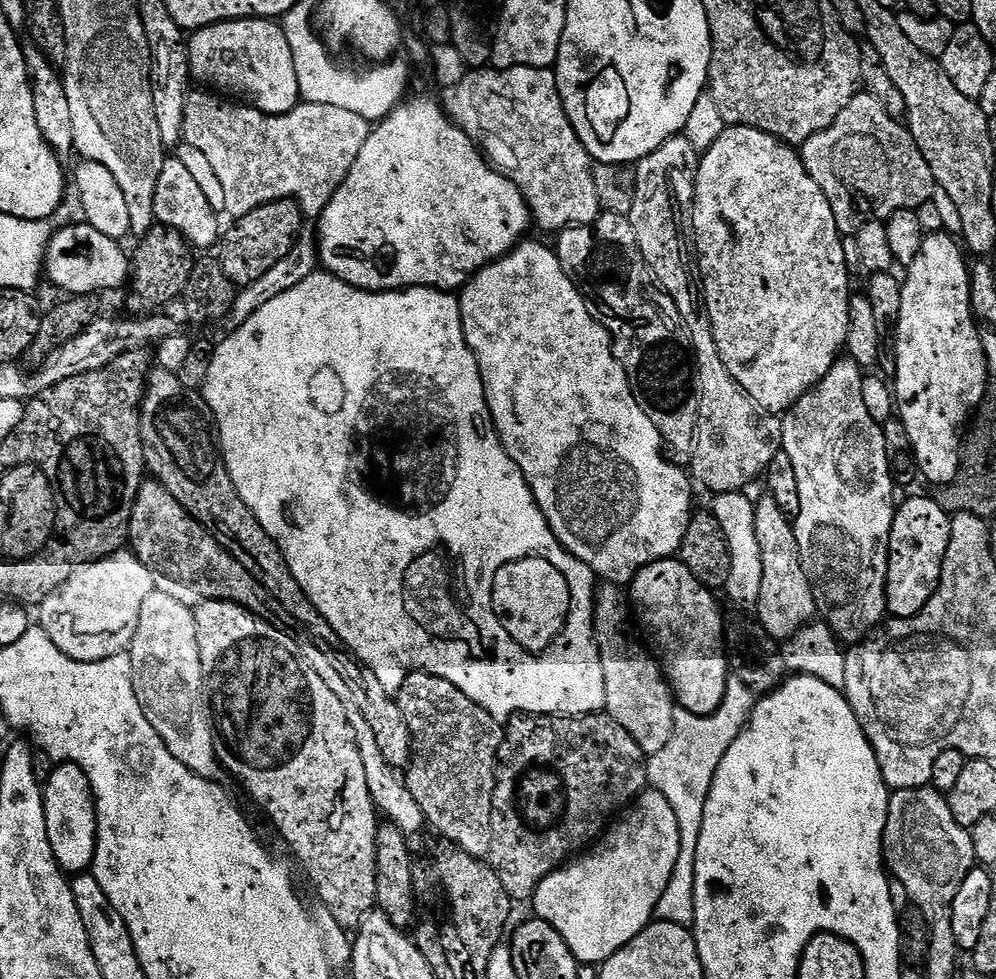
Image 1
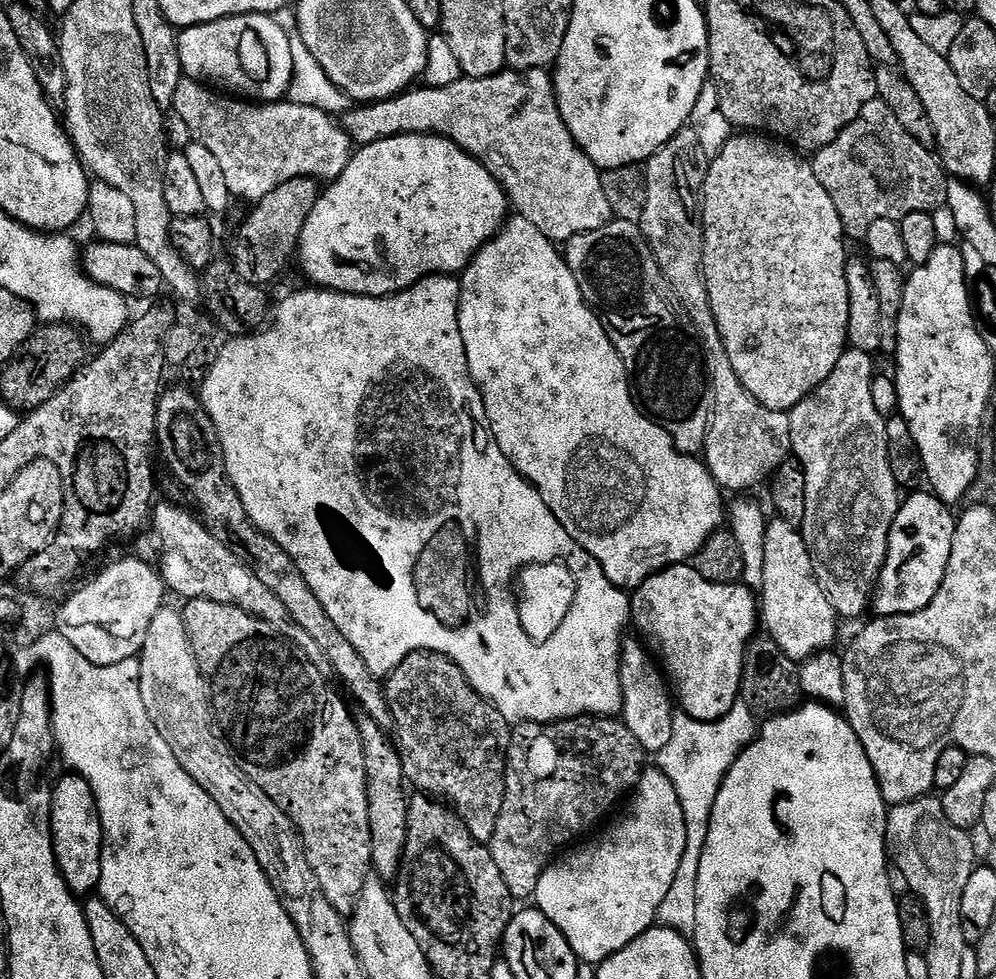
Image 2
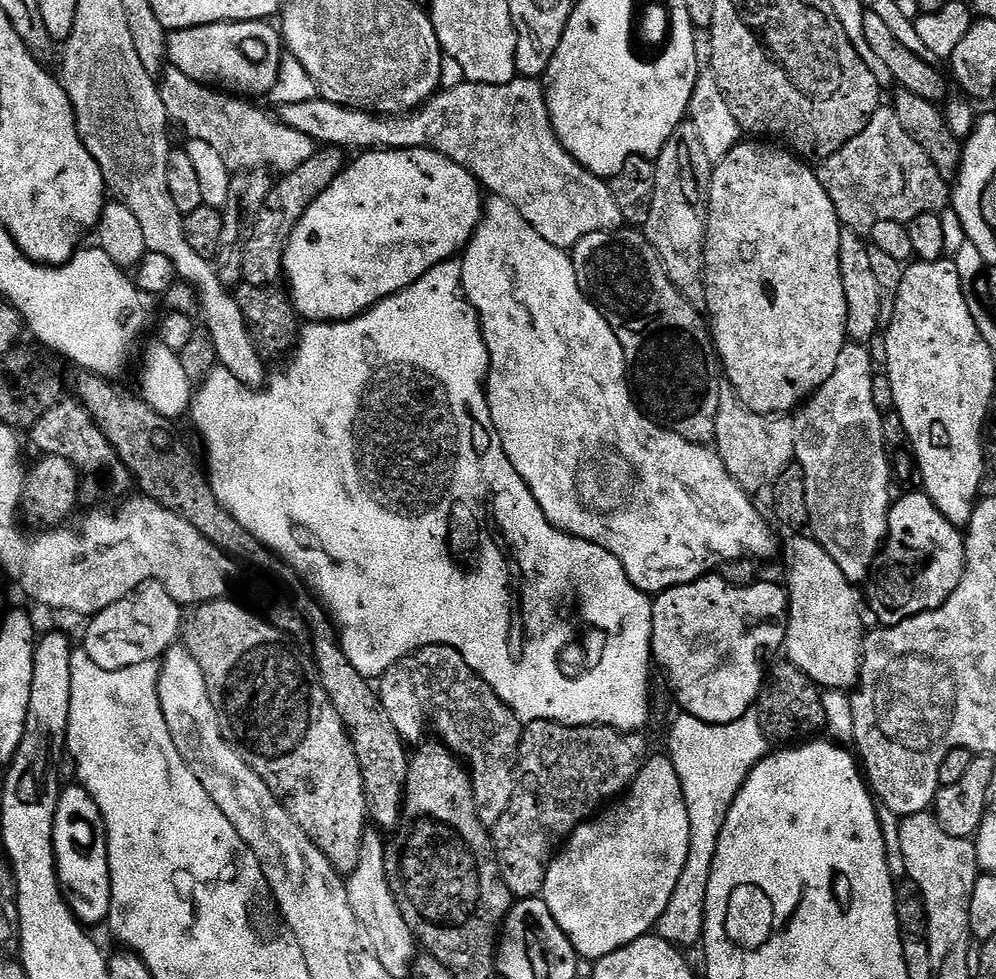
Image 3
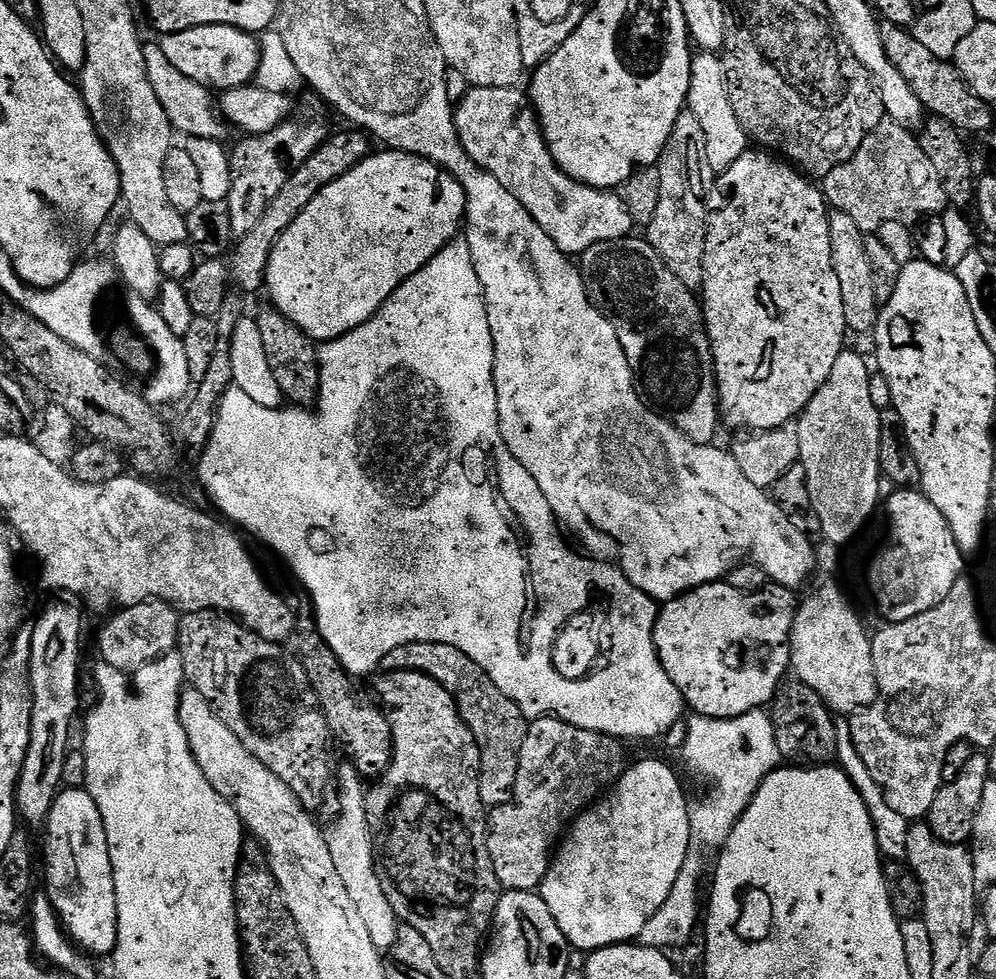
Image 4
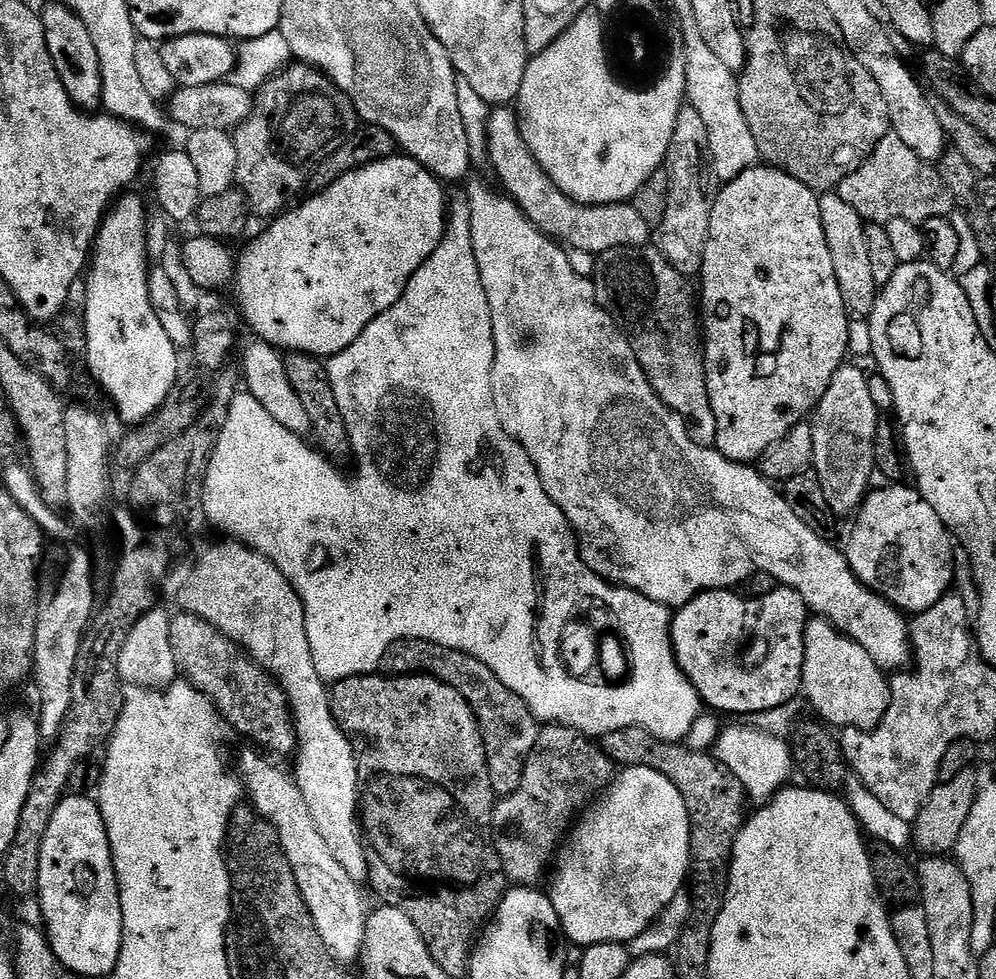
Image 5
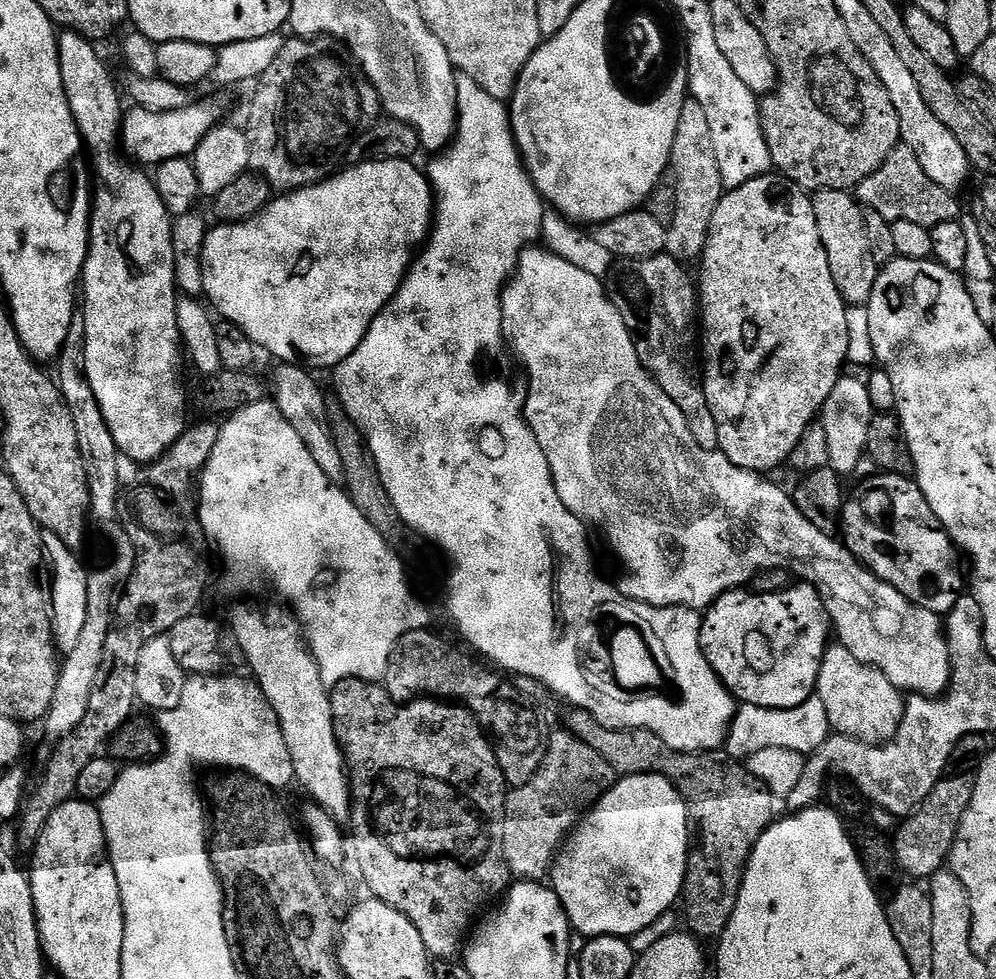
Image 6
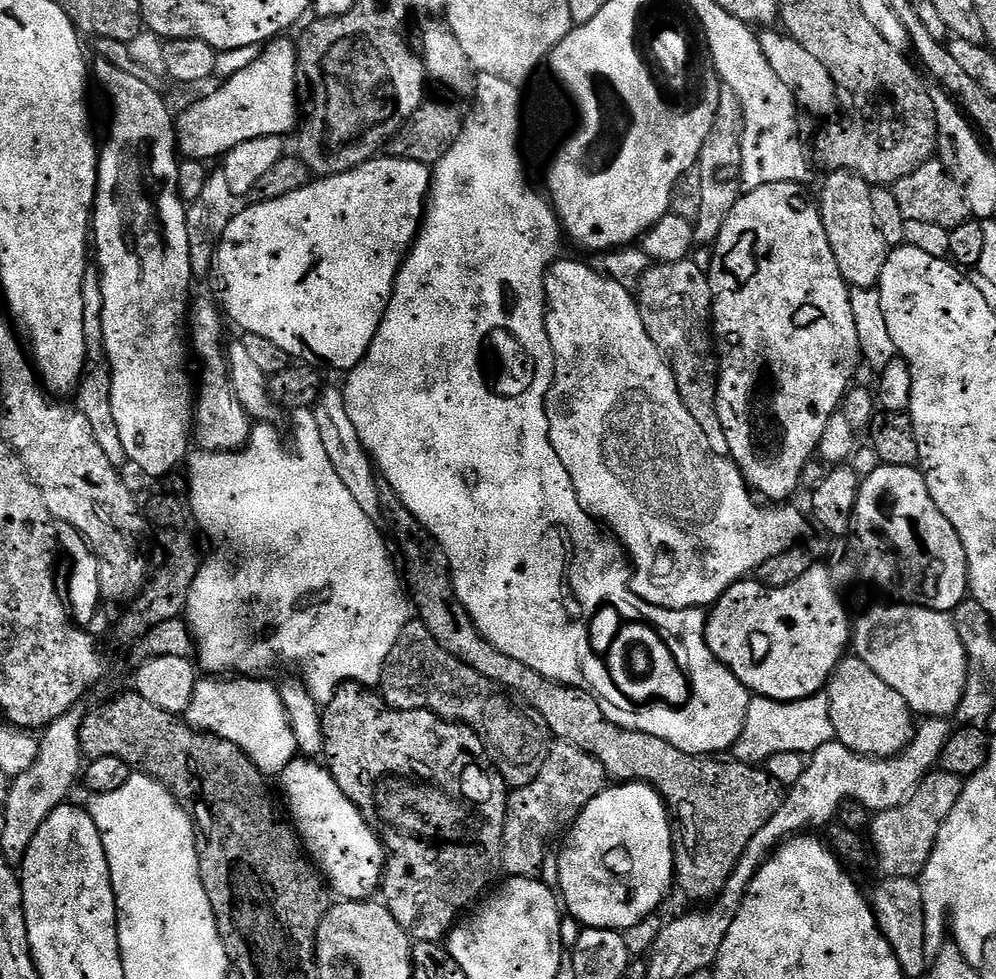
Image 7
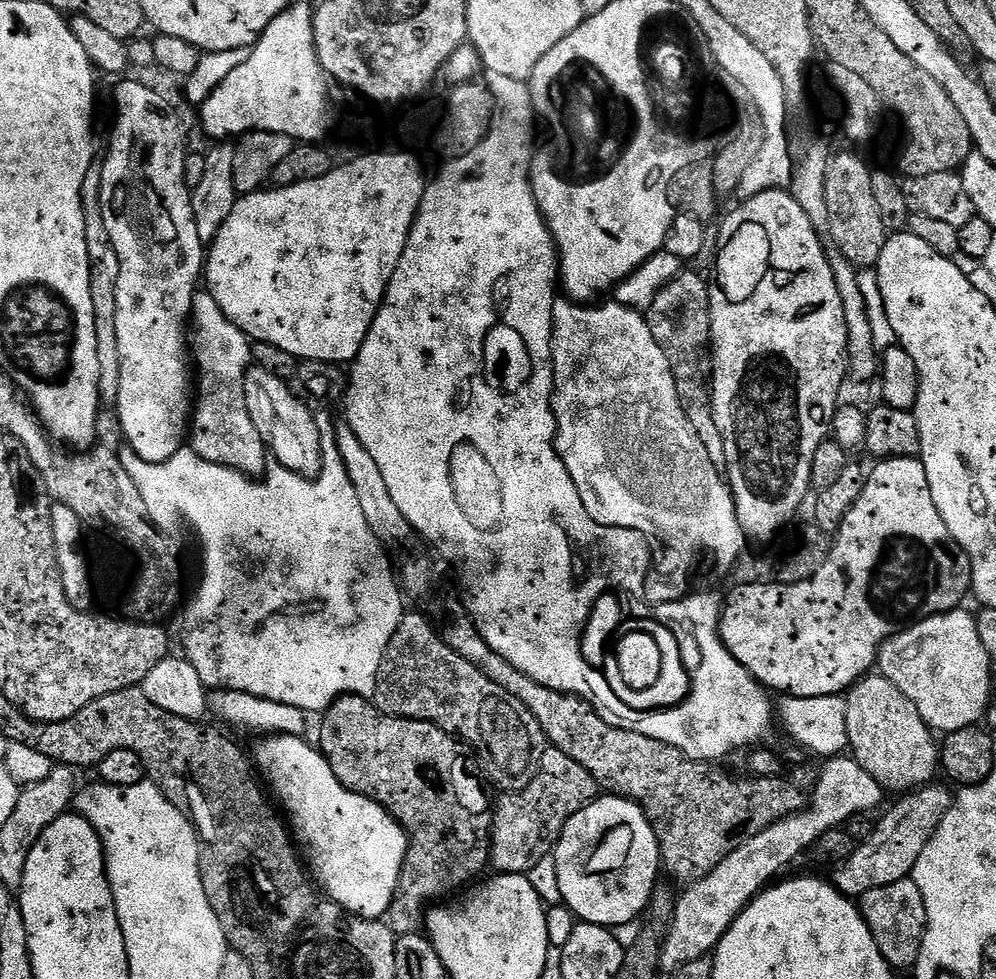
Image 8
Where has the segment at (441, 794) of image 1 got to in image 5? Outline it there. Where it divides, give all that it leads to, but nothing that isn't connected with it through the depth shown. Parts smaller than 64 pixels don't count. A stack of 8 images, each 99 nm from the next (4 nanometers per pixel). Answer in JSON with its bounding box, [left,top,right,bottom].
[382,640,541,798]

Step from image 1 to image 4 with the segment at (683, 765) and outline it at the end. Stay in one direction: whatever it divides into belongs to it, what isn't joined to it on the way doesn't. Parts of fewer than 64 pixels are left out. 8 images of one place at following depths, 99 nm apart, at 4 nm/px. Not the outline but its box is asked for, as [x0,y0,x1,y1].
[638,709,782,950]

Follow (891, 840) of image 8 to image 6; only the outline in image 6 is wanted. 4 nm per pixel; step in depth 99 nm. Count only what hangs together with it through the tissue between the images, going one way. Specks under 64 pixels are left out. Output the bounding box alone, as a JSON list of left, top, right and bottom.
[894,774,975,882]

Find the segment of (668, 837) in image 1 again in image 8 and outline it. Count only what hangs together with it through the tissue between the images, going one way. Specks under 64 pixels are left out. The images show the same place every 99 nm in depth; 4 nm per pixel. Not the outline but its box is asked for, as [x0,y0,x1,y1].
[554,795,661,926]

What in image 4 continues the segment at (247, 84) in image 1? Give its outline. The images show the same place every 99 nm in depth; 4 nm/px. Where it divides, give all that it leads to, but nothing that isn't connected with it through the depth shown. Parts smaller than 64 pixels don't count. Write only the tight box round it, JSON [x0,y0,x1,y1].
[159,24,260,94]

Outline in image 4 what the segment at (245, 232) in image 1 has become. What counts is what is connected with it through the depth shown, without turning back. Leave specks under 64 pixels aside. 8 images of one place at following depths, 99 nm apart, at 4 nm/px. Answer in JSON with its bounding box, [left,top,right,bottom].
[228,130,372,294]

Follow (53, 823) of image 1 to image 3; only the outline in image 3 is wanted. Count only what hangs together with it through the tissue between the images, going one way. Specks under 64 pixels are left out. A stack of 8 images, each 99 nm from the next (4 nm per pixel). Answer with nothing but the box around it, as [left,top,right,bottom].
[54,786,112,926]

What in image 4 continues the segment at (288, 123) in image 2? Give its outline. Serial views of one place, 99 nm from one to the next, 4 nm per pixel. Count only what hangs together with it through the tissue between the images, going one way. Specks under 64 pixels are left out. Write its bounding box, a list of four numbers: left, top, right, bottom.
[144,42,229,141]

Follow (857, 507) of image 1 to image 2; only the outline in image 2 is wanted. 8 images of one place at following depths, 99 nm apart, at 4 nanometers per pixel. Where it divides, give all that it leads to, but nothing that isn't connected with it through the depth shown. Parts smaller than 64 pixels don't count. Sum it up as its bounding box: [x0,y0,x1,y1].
[790,347,902,620]

